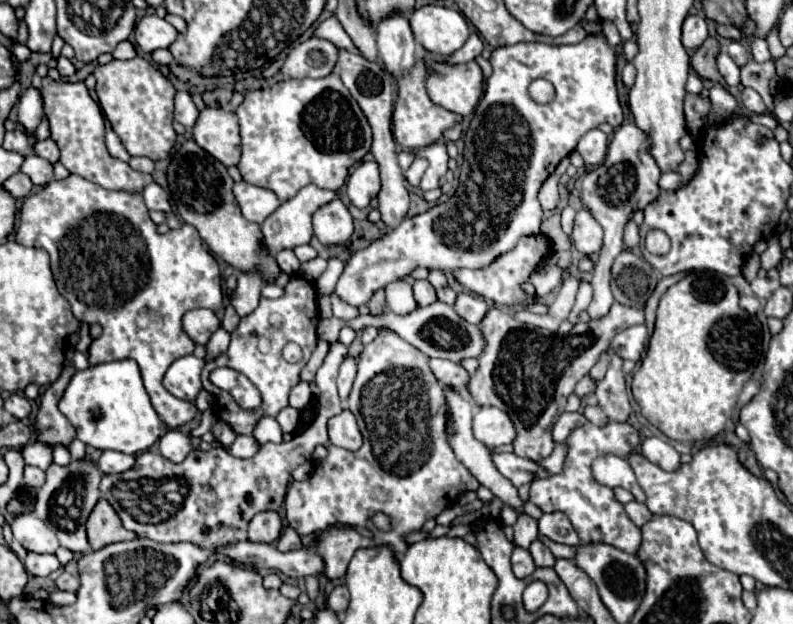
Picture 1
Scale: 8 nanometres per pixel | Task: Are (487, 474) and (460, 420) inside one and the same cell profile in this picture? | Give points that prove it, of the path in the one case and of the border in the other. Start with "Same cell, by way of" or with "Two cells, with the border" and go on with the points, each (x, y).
Same cell, by way of (468, 447)

